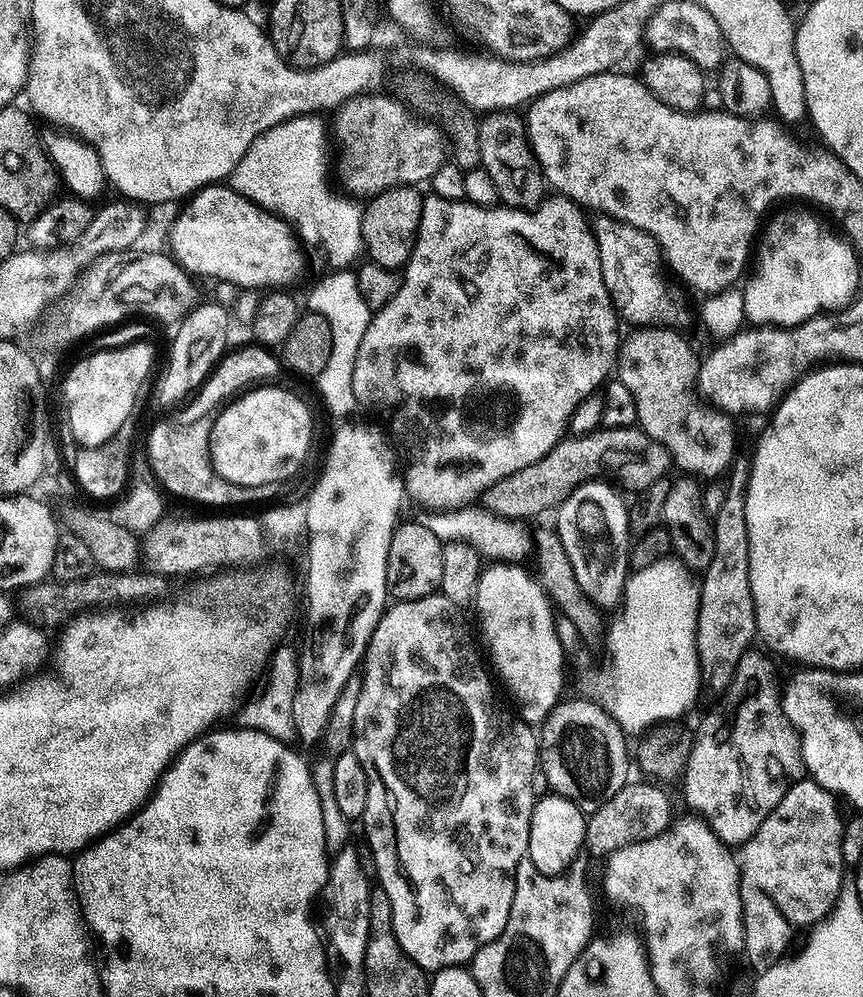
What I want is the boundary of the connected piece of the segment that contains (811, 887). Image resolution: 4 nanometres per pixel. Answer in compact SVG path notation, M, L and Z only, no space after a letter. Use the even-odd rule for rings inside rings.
M811 778L798 780L786 790L782 802L778 802L778 806L774 806L774 810L770 810L770 814L766 814L766 822L762 822L762 826L758 826L756 833L754 833L739 849L740 897L742 898L742 914L744 915L743 955L745 957L748 956L749 962L756 967L756 970L769 968L771 964L781 959L781 957L789 951L787 948L788 943L792 940L792 935L794 935L799 928L808 930L819 924L820 921L831 912L832 907L836 904L836 897L840 895L840 889L846 880L846 877L844 877L844 852L840 849L844 844L844 824L840 821L840 812L836 809L836 804L838 804L837 797L825 790L821 784L817 784L815 780Z

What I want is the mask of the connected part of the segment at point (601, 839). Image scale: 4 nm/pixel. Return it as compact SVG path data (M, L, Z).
M629 782L622 790L618 790L618 794L614 794L614 798L602 802L602 806L598 806L598 810L587 817L584 848L592 856L607 858L634 842L654 838L668 829L673 820L672 804L662 789L652 784Z

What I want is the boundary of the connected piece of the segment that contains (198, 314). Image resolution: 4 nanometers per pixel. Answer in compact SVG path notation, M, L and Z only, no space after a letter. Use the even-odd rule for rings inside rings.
M197 303L192 313L180 321L175 332L172 349L168 352L168 365L156 384L156 400L160 404L179 405L204 383L209 372L225 355L224 347L228 344L228 312L220 304Z

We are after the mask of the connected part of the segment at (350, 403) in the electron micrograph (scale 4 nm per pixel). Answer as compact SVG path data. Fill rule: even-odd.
M348 268L331 271L330 275L324 277L311 290L306 306L309 311L322 314L330 324L330 357L325 369L315 377L317 395L319 392L332 415L340 416L336 418L349 417L346 415L353 409L356 410L358 406L353 388L354 361L357 358L362 337L366 334L366 328L372 320L372 310L358 288L356 272Z

